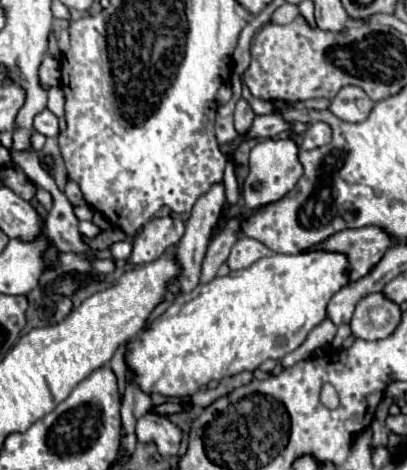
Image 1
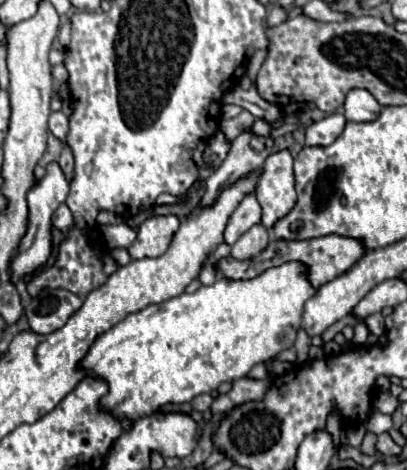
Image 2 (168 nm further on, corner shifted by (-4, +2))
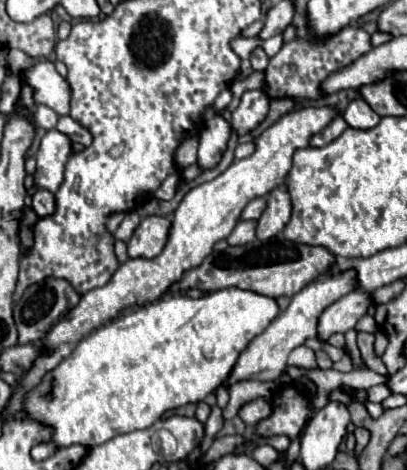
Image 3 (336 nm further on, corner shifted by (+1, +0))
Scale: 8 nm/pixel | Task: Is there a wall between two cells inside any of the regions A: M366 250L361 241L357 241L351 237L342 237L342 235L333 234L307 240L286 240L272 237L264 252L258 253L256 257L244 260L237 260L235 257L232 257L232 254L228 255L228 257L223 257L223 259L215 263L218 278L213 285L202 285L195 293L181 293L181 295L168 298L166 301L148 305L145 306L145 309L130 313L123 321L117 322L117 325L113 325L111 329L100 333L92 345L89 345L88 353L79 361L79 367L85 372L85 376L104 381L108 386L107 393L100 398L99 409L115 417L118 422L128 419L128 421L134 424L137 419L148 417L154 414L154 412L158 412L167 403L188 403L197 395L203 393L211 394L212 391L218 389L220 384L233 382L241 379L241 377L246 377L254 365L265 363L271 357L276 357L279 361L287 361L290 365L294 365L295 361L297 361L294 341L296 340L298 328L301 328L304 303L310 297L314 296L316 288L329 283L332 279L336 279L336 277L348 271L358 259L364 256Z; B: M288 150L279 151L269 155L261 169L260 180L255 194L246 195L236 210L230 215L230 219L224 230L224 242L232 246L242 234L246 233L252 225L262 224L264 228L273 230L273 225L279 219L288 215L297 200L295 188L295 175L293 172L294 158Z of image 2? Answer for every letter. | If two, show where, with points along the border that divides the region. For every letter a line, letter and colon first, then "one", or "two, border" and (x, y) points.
A: two, border (218, 277), (252, 278), (266, 268), (294, 260), (305, 268), (305, 276), (315, 288)
B: two, border (255, 194), (255, 199), (260, 205), (261, 223)

